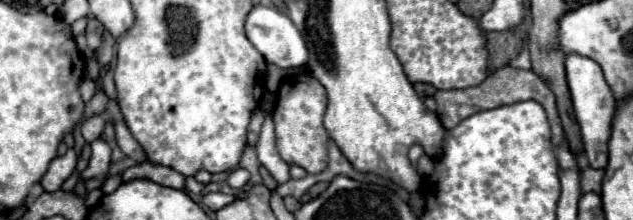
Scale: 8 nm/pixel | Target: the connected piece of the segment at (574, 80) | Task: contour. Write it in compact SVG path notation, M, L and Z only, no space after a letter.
M569 53L565 57L565 71L567 71L567 83L573 105L572 114L581 127L581 137L589 165L595 169L605 169L609 161L609 137L611 137L611 123L615 113L615 99L609 91L609 85L603 79L601 67L593 59L577 53Z

